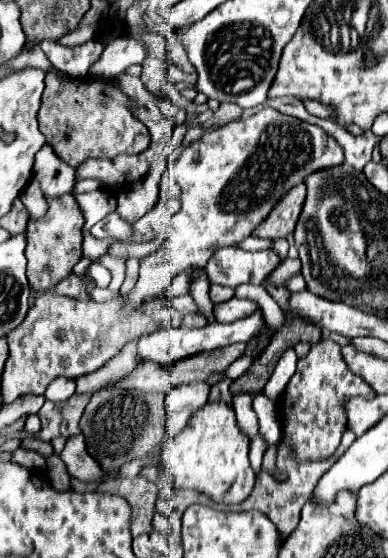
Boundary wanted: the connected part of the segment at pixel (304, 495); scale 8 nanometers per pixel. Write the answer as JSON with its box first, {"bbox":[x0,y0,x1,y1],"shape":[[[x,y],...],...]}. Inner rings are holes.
{"bbox":[232,430,356,542],"shape":[[[344,430],[342,442],[340,442],[338,450],[334,452],[334,456],[332,456],[330,460],[318,460],[318,462],[296,462],[296,458],[292,458],[290,446],[288,446],[288,444],[278,444],[278,462],[276,462],[276,468],[278,468],[280,472],[286,472],[286,474],[288,474],[288,480],[286,480],[286,482],[278,482],[278,480],[274,480],[268,472],[260,472],[260,474],[256,476],[256,486],[254,486],[252,494],[250,494],[244,502],[232,506],[232,510],[234,510],[234,512],[260,510],[262,514],[266,514],[266,516],[276,524],[278,534],[280,534],[280,542],[284,542],[284,540],[292,534],[292,530],[296,530],[296,526],[298,526],[298,522],[300,522],[300,510],[302,510],[302,506],[310,500],[310,496],[312,496],[314,488],[316,488],[316,482],[318,482],[320,474],[326,474],[326,472],[330,470],[332,462],[336,462],[336,458],[340,458],[340,454],[344,454],[344,450],[348,450],[348,446],[350,446],[354,440],[356,440],[354,432],[352,432],[352,430]]]}

